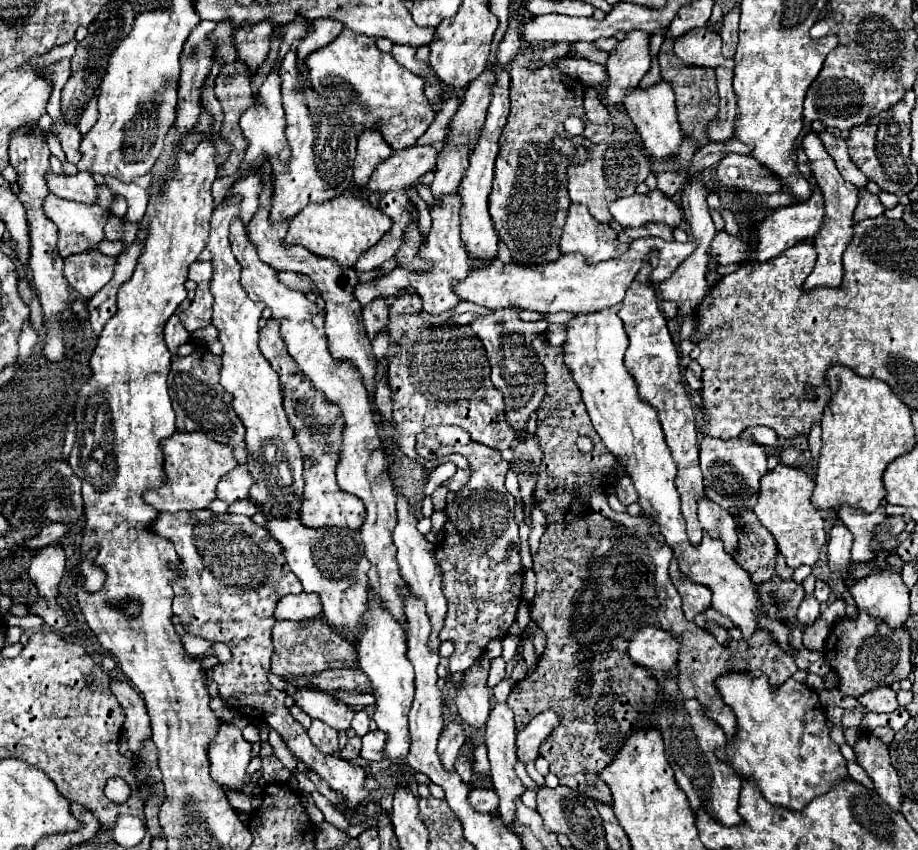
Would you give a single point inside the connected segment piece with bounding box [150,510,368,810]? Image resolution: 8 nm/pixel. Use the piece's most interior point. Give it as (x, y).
(234, 572)

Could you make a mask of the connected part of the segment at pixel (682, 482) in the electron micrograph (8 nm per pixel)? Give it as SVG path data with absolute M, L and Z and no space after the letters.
M634 280L624 296L622 310L618 312L620 320L624 322L626 334L630 338L630 346L626 350L626 366L632 372L642 400L650 402L660 416L660 424L666 436L666 444L672 452L672 458L678 466L676 476L676 488L682 498L682 514L686 520L686 532L692 544L698 544L702 540L702 526L696 516L698 498L704 496L704 484L702 484L702 472L698 466L698 430L694 422L694 410L692 402L688 398L688 392L682 382L682 368L680 368L680 356L678 350L670 338L666 316L658 306L656 288L652 282L646 280Z

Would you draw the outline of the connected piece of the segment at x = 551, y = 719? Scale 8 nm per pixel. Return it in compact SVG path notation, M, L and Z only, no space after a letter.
M542 712L534 720L530 720L524 728L516 732L516 750L520 762L532 762L538 758L538 748L546 740L548 732L558 726L556 712Z

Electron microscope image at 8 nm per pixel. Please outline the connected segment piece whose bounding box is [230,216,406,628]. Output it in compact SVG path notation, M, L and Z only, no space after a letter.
M240 216L230 224L230 244L236 260L242 266L242 286L252 300L264 300L264 304L272 310L272 318L282 324L280 332L288 346L290 356L298 362L302 372L312 380L312 384L326 394L330 402L334 402L346 420L346 428L342 432L342 458L336 468L338 484L344 492L358 496L366 504L366 520L360 528L362 542L366 546L366 558L372 568L368 572L370 590L382 598L386 608L392 612L396 620L406 628L404 616L404 600L398 594L398 588L404 586L404 580L398 572L396 564L396 546L392 544L392 530L396 526L396 494L392 488L390 476L384 472L386 456L380 450L378 430L374 422L374 414L368 404L368 392L362 384L362 378L350 362L336 362L328 352L328 338L324 336L324 310L306 298L306 294L298 290L286 288L280 280L276 280L276 270L270 268L256 256L256 246L248 240L244 222Z

